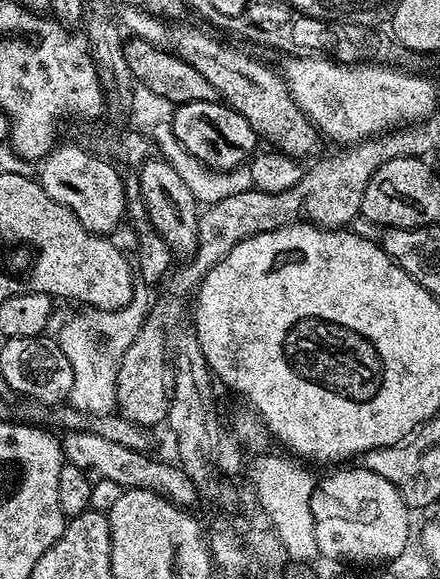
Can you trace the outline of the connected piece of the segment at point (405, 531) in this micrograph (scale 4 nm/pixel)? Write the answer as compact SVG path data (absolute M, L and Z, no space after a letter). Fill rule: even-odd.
M363 466L345 468L320 479L312 492L311 512L317 551L331 560L395 558L404 552L411 532L411 510L398 488Z

